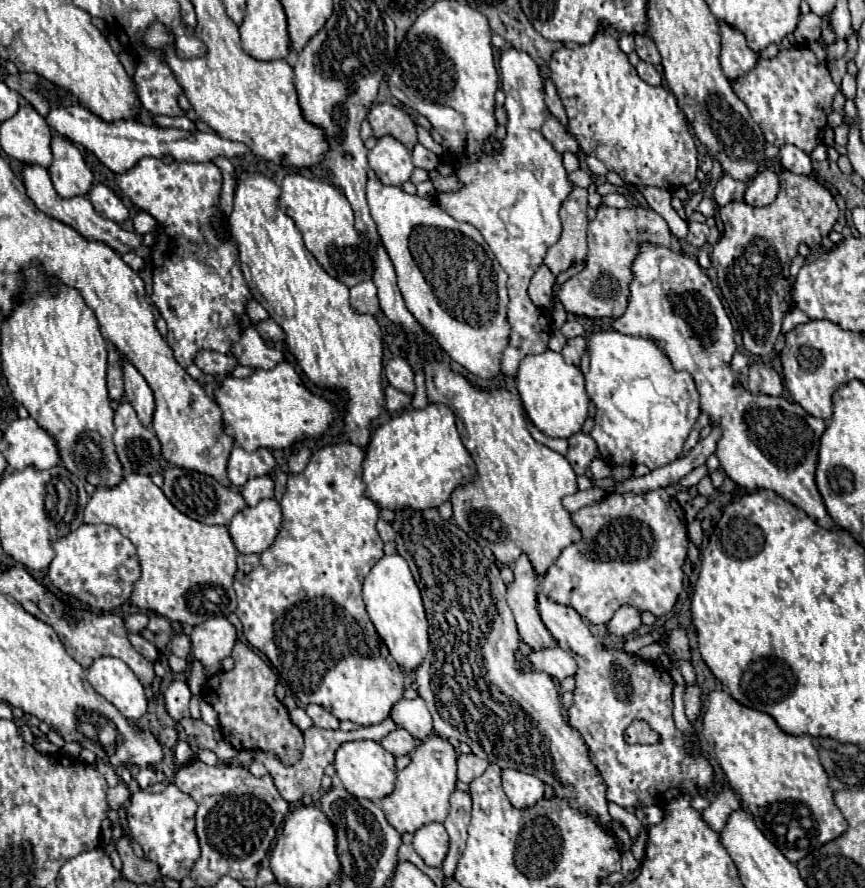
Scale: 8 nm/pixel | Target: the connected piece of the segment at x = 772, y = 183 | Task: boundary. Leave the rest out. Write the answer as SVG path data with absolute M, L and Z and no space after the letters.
M764 170L752 178L744 192L744 202L750 206L768 206L776 200L778 194L778 174Z

